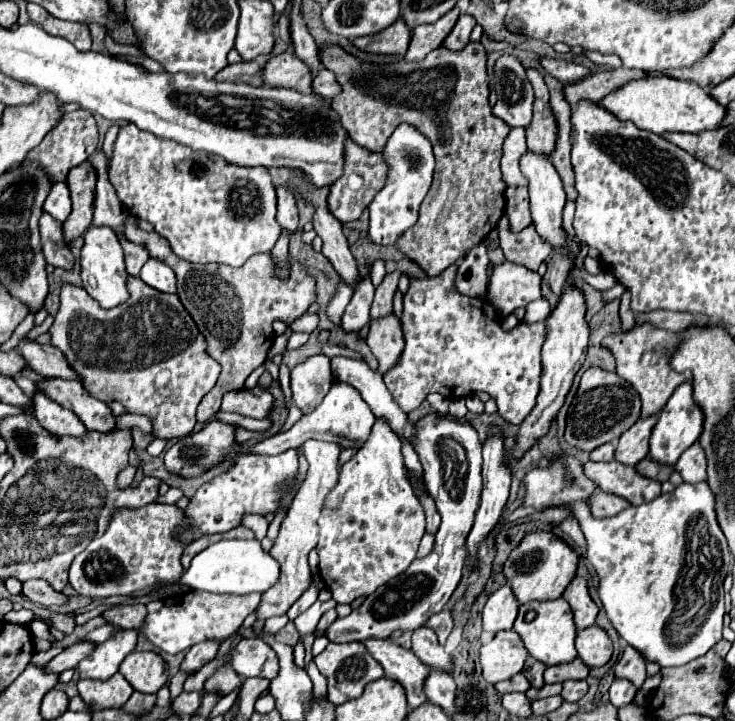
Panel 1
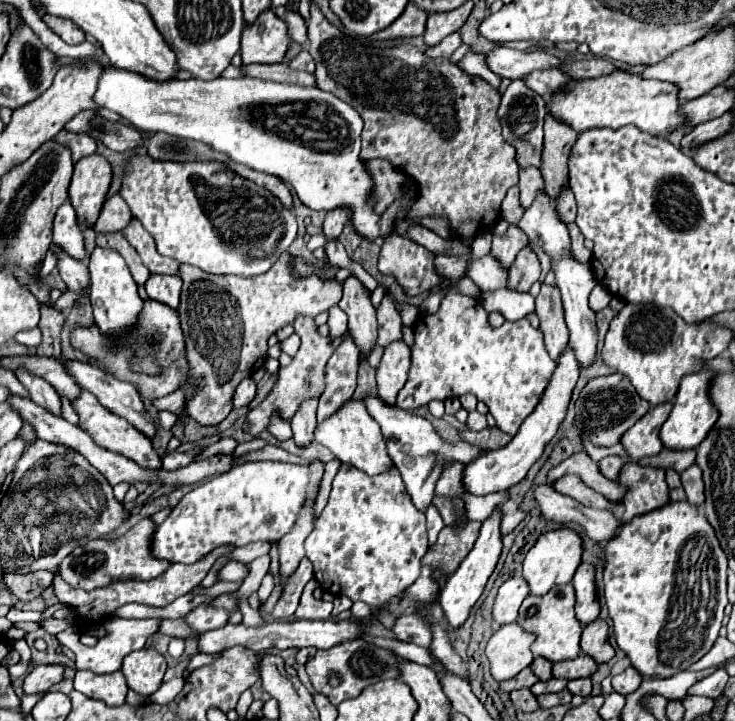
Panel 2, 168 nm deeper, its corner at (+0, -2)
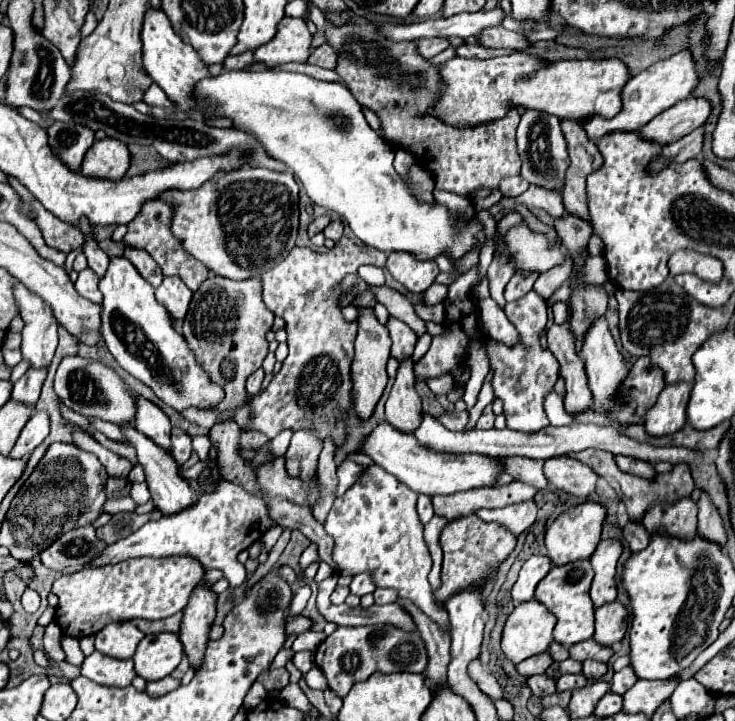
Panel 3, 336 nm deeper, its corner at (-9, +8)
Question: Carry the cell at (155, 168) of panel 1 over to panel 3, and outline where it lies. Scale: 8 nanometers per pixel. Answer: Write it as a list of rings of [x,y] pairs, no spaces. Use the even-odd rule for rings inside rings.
[[[241,168],[237,172],[219,172],[199,190],[191,192],[163,192],[161,200],[175,202],[175,218],[171,222],[173,234],[183,242],[185,250],[203,262],[213,274],[231,280],[257,278],[269,268],[277,266],[295,246],[299,226],[299,186],[289,170],[271,172],[265,168]]]

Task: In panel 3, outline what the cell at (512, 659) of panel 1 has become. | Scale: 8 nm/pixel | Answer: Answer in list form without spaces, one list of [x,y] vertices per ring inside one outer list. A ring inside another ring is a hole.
[[[535,598],[521,602],[503,628],[501,648],[505,656],[519,664],[529,656],[547,652],[555,622],[557,618]]]

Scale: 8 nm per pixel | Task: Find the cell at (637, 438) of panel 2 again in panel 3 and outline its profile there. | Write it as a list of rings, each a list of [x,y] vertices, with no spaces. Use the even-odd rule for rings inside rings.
[[[693,382],[667,384],[655,406],[645,414],[645,430],[653,436],[673,434],[685,426],[685,404],[689,402],[689,392]]]

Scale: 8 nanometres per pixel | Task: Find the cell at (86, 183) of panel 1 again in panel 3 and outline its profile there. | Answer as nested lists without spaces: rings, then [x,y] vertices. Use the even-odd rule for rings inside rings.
[[[113,138],[97,140],[85,154],[81,172],[85,176],[97,176],[107,180],[119,180],[129,170],[129,150],[127,144],[121,144]]]

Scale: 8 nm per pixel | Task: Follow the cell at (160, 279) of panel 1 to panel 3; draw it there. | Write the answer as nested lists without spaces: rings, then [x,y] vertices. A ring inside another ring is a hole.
[[[169,276],[169,278],[163,278],[161,286],[155,290],[155,296],[161,304],[167,306],[173,320],[181,322],[185,318],[185,312],[189,310],[189,302],[193,298],[193,292],[189,292],[189,288],[185,288],[181,278]]]

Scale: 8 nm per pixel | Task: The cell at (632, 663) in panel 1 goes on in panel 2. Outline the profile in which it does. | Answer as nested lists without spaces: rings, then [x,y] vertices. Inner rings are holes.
[[[628,666],[624,672],[612,676],[612,686],[614,686],[614,690],[620,692],[620,694],[624,694],[624,696],[628,696],[628,694],[632,694],[634,690],[638,690],[640,682],[642,682],[642,674],[640,674],[638,670],[634,670],[632,666]]]

